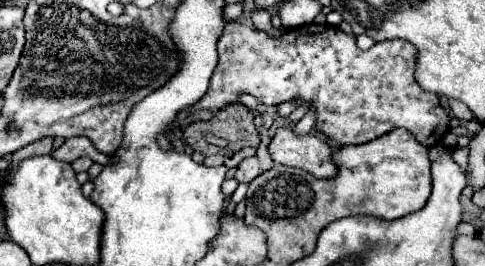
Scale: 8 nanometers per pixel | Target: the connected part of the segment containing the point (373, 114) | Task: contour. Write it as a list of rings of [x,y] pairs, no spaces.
[[[226,21],[224,31],[218,39],[218,57],[220,59],[210,79],[208,93],[198,103],[178,113],[174,121],[176,127],[182,127],[194,111],[208,109],[212,113],[218,113],[220,109],[238,103],[240,93],[250,93],[262,105],[278,105],[278,103],[300,97],[306,105],[312,105],[312,109],[318,111],[316,127],[318,131],[326,133],[334,141],[336,147],[352,145],[352,143],[368,143],[370,139],[386,135],[398,127],[408,129],[422,145],[430,147],[430,145],[440,143],[444,133],[448,131],[450,117],[440,105],[438,95],[424,91],[414,79],[416,47],[404,39],[380,41],[368,51],[362,51],[354,43],[354,35],[334,29],[332,25],[312,23],[312,25],[288,29],[288,33],[282,39],[274,39],[274,37],[264,35],[258,29],[250,29],[244,23]]]

